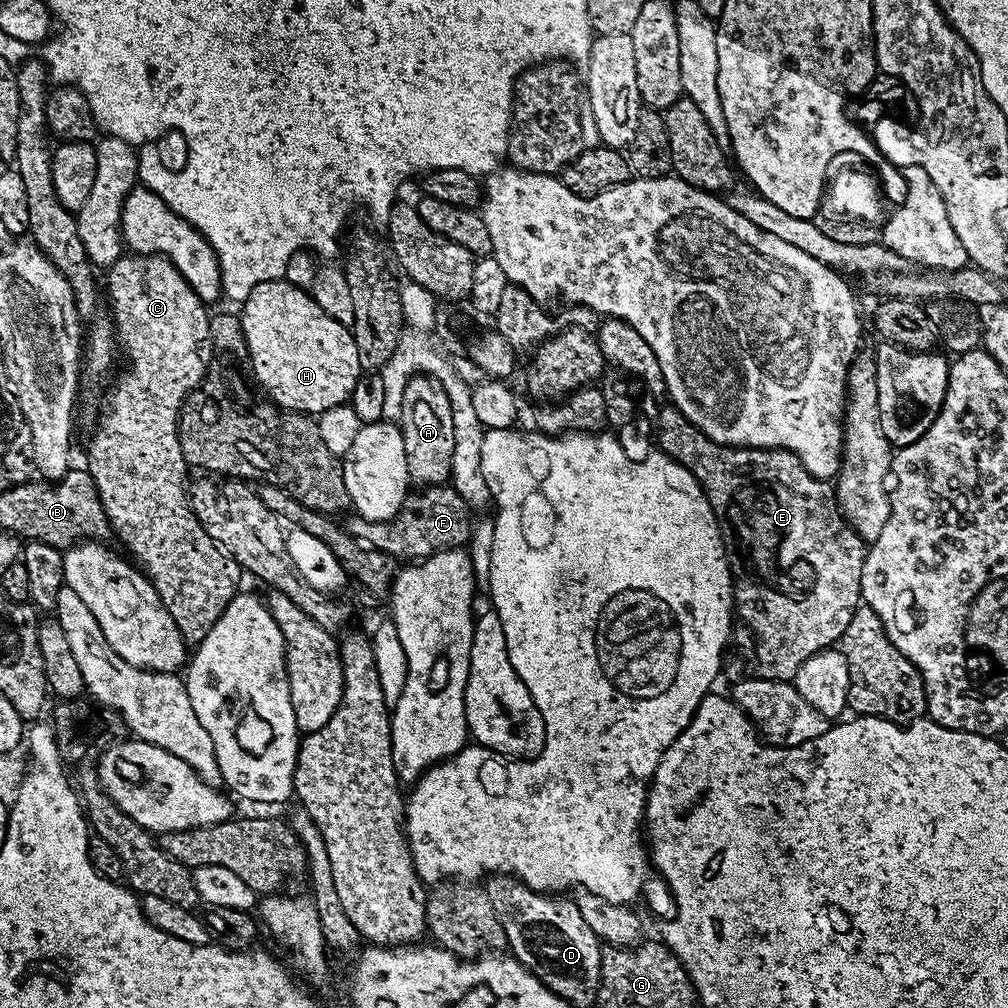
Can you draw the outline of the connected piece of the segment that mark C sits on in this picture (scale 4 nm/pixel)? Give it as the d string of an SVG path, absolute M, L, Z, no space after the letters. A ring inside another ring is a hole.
M121 254L118 262L114 262L111 268L107 269L106 276L108 276L108 300L112 303L110 315L116 330L119 351L122 353L123 359L124 356L128 359L128 369L120 377L117 375L111 381L111 384L113 383L112 389L108 392L108 401L104 404L104 413L100 416L100 425L97 426L96 433L92 436L92 445L88 448L86 470L92 476L92 481L96 483L104 513L108 515L111 531L117 532L132 547L133 554L140 559L141 565L139 564L139 567L147 573L152 585L156 588L156 593L160 595L160 603L164 605L164 608L170 614L170 618L174 618L174 626L178 626L185 642L195 646L200 643L202 638L206 638L206 634L210 634L214 622L218 622L218 618L222 618L222 614L228 609L230 602L237 594L236 579L242 576L240 565L220 545L213 542L210 534L206 534L206 530L200 525L194 514L190 499L190 475L188 476L190 465L184 461L182 446L180 445L180 410L183 408L189 392L193 388L199 388L206 375L206 345L210 340L208 335L210 312L204 309L207 308L205 301L201 300L200 295L192 289L190 282L186 282L183 274L165 256Z

